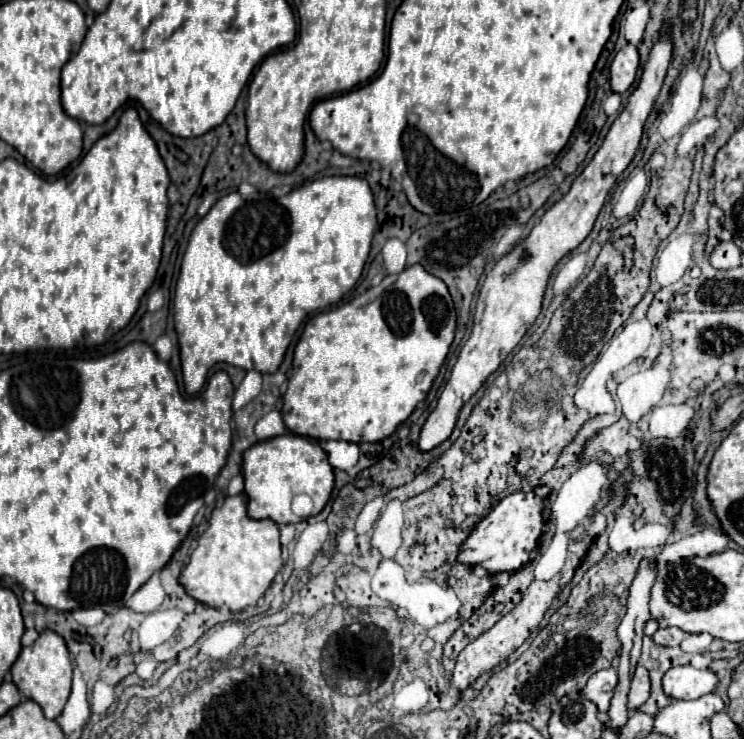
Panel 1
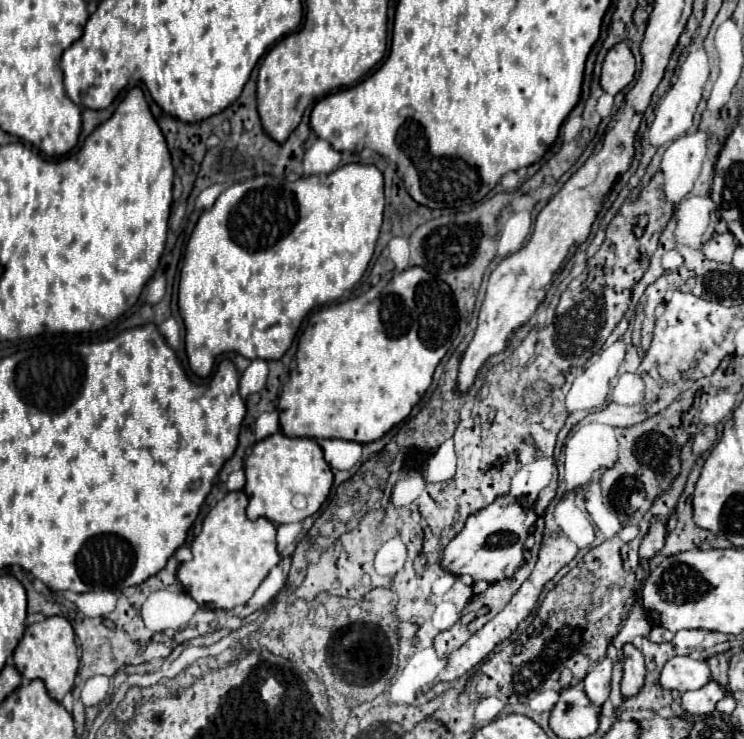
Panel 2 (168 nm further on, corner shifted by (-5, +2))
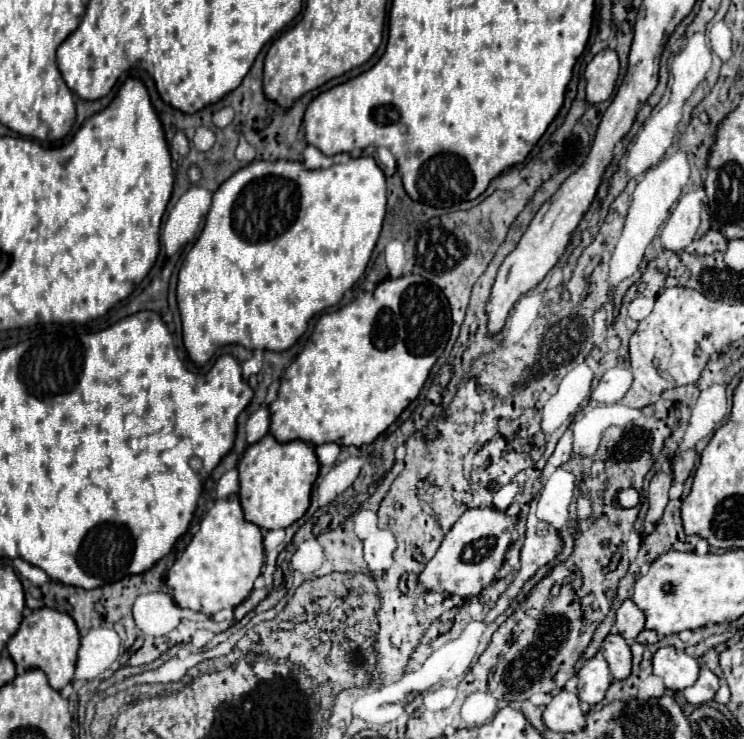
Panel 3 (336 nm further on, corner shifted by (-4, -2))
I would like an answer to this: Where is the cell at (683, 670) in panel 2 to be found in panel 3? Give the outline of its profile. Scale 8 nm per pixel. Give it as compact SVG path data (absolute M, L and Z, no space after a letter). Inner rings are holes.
M672 646L660 648L654 654L652 664L654 664L654 674L660 676L666 688L672 692L682 692L684 688L692 686L700 674L700 664L696 662L696 658Z

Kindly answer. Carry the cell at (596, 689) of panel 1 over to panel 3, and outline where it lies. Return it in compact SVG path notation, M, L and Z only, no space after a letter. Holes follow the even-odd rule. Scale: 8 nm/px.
M590 658L578 670L578 696L582 702L588 702L590 706L600 704L604 700L610 684L612 684L612 676L606 660Z

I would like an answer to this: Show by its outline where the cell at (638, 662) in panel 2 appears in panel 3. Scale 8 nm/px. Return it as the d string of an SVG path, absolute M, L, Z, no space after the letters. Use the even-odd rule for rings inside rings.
M610 634L600 652L604 654L606 662L610 664L610 672L614 676L614 680L626 680L632 672L632 652L630 646L626 644L626 640L620 634Z

